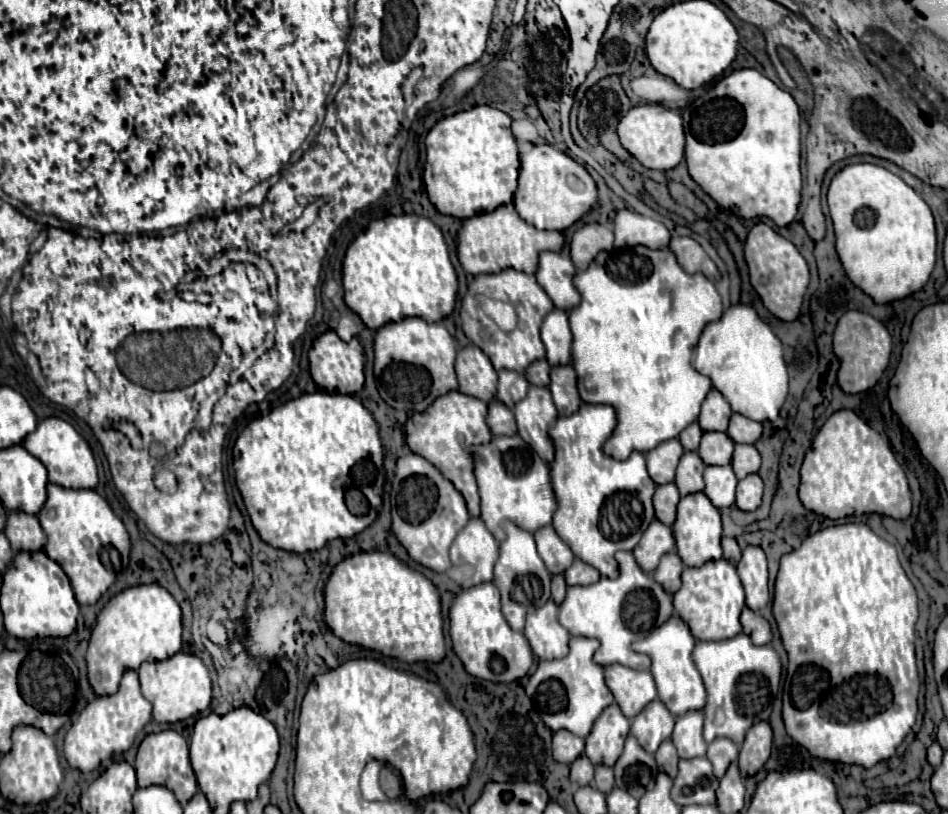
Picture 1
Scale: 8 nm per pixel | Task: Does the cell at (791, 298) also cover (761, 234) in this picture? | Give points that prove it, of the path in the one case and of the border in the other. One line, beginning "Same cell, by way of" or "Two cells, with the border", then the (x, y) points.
Same cell, by way of (775, 266)

